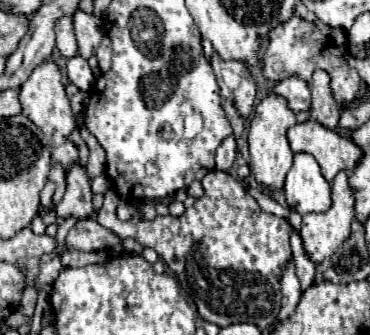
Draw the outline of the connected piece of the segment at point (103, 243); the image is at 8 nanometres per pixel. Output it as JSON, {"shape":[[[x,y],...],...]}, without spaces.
{"shape":[[[94,218],[76,222],[76,226],[66,236],[66,248],[68,250],[84,250],[84,252],[108,250],[120,242],[122,242],[122,238],[118,234],[100,226]]]}

